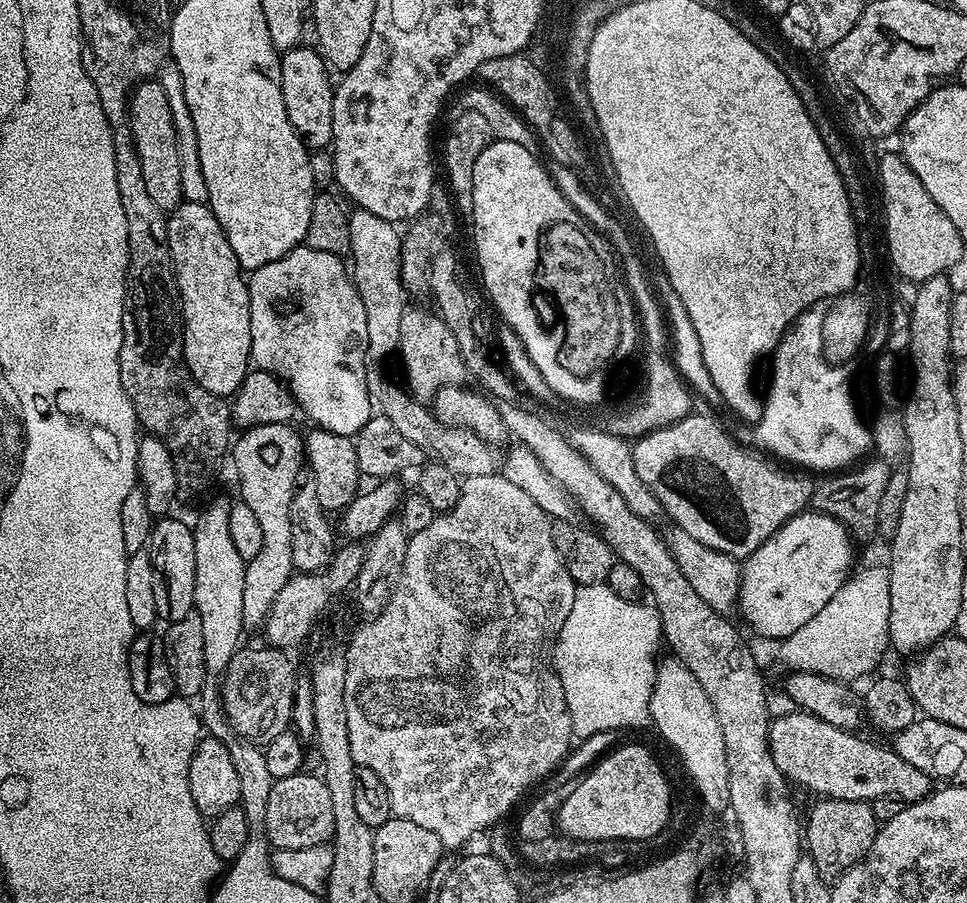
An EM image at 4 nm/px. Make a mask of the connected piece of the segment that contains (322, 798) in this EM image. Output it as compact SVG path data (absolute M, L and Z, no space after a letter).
M295 770L289 777L273 779L270 796L266 801L265 832L273 849L302 850L306 846L328 844L336 835L334 824L334 802L330 802L330 790L319 775L311 776L304 770Z

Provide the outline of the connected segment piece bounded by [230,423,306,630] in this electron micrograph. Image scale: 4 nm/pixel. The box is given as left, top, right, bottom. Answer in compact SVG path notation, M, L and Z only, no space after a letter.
M291 423L260 424L257 428L250 428L239 433L240 441L235 441L230 452L230 460L236 463L236 476L240 479L239 499L250 511L254 518L258 518L258 526L262 526L262 546L251 553L245 563L245 586L243 587L242 618L245 629L259 629L268 616L270 606L274 606L274 598L278 598L278 590L286 586L286 582L294 574L292 555L290 554L290 502L294 498L296 489L301 483L300 467L306 464L306 444L298 433L292 429Z

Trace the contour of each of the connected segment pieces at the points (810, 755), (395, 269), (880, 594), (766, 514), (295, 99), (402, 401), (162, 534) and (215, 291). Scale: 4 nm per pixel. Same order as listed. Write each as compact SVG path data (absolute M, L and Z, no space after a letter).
M791 710L785 716L780 716L771 721L768 726L768 748L774 758L774 766L783 774L785 780L793 785L801 784L809 788L820 798L830 800L867 800L869 802L878 798L892 796L905 805L915 804L917 800L924 799L929 792L933 791L934 781L932 777L922 774L915 766L910 766L906 758L902 758L891 747L883 748L872 740L863 740L856 736L855 731L830 726L822 718L813 716L811 712L803 710Z
M356 208L348 217L350 222L350 275L352 284L366 306L368 360L384 364L400 351L402 314L409 307L410 296L402 282L402 232L393 221L378 218Z
M884 566L858 572L849 575L838 594L806 626L794 630L779 645L780 660L788 670L816 672L841 682L853 682L859 676L871 677L877 671L884 651L890 648L890 578Z
M689 414L680 417L678 422L674 422L670 426L666 426L662 430L654 430L650 434L646 434L641 440L632 444L632 457L634 458L634 470L638 470L638 478L642 478L642 482L654 494L654 498L658 498L658 502L664 508L664 516L667 517L675 527L686 530L686 534L690 534L690 538L694 538L697 542L703 542L704 545L710 546L710 550L718 550L722 554L730 554L737 558L747 558L754 554L754 550L758 550L758 546L762 546L762 542L766 542L771 536L778 531L780 527L790 518L794 518L799 512L805 511L812 502L812 489L814 480L811 475L801 474L796 470L788 470L792 472L783 472L771 459L763 460L760 456L755 456L752 452L747 452L740 444L735 444L714 421L708 416L696 416L697 414Z
M304 47L290 48L281 55L282 102L286 102L290 126L294 126L305 145L312 150L324 150L331 145L334 134L334 80L328 77L330 69L319 51Z
M369 371L368 393L372 399L375 411L394 422L394 430L402 434L409 445L429 452L433 461L442 463L446 470L454 470L461 478L466 476L481 476L482 474L497 474L500 460L496 457L497 449L478 438L469 428L454 428L446 426L426 404L419 404L403 383L395 384L384 372Z
M160 518L152 525L147 549L152 553L154 566L154 606L161 621L186 618L195 602L195 534L180 520Z
M181 202L177 208L167 213L167 217L170 258L172 268L176 271L178 307L182 313L184 360L188 364L192 377L203 388L210 390L210 394L225 398L235 397L240 390L240 383L250 371L252 354L250 294L245 273L241 269L238 258L234 258L234 250L230 250L230 242L226 242L226 234L222 226L218 226L218 218L214 218L207 204Z

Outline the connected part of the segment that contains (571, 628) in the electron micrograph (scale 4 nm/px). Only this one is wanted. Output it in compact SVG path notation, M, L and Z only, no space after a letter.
M607 582L577 587L574 606L570 606L570 615L552 650L552 664L562 682L562 694L566 694L566 706L570 710L573 737L596 736L615 728L640 728L649 723L648 707L659 648L662 648L660 616L651 603L618 598Z

